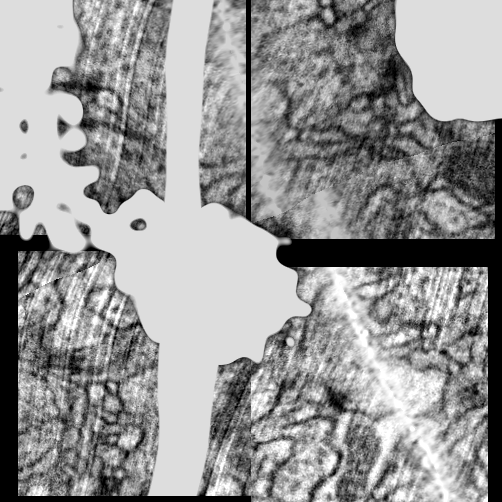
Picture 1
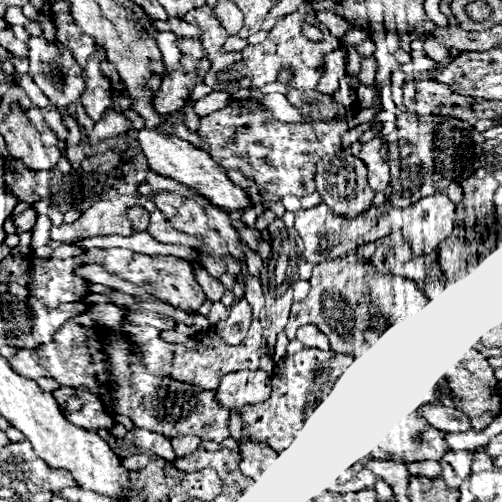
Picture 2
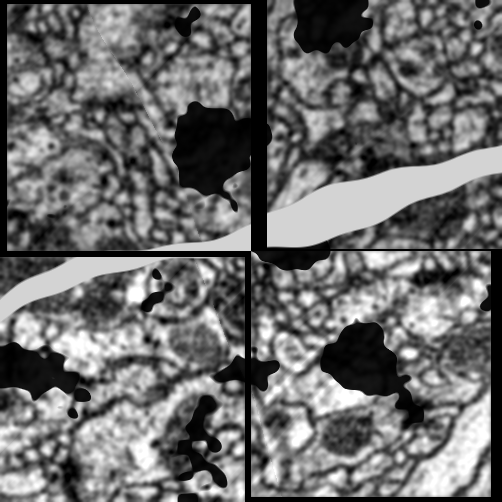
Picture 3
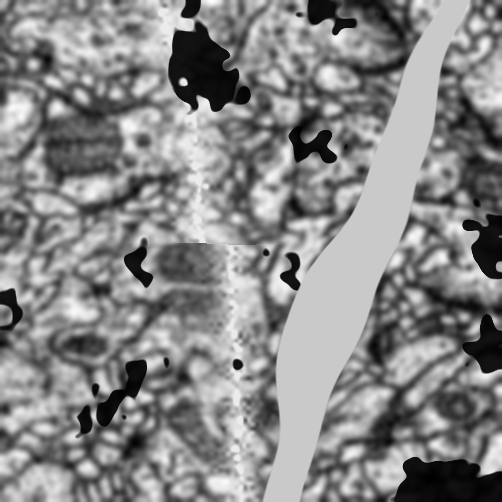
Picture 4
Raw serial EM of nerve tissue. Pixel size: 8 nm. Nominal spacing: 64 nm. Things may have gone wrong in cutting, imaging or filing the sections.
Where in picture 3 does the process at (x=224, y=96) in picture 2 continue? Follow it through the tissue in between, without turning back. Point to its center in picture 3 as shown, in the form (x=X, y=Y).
(x=289, y=116)

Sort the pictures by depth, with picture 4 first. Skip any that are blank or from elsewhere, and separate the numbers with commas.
4, 1, 3, 2

